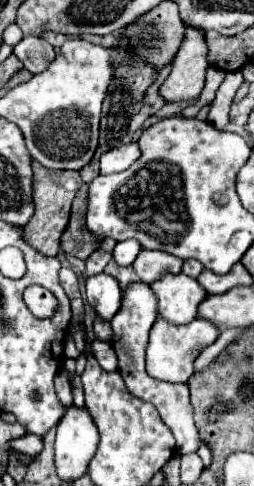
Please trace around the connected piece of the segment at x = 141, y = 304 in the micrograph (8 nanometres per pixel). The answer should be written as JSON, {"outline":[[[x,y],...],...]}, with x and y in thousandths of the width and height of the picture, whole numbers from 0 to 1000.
{"outline":[[[512,584],[488,597],[488,621],[480,621],[480,638],[433,658],[441,679],[449,679],[449,695],[441,695],[441,712],[465,728],[465,765],[488,778],[488,790],[504,798],[512,811],[528,811],[535,819],[591,827],[622,840],[646,872],[677,885],[685,901],[693,901],[693,922],[709,934],[748,934],[748,930],[780,930],[787,918],[819,918],[827,914],[780,893],[772,877],[764,877],[760,837],[748,835],[748,811],[740,811],[740,794],[732,790],[669,790],[669,786],[630,786],[606,782],[598,774],[575,770],[567,761],[567,724],[583,712],[583,687],[598,667],[622,658],[622,617],[598,601],[598,593],[583,584]]]}

